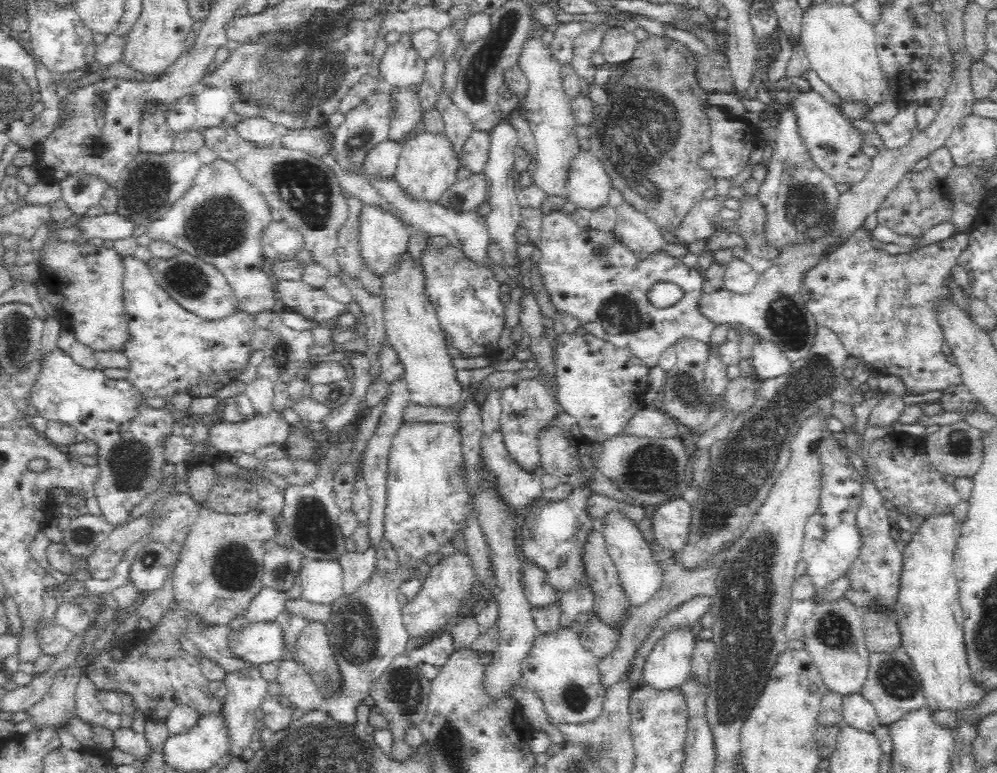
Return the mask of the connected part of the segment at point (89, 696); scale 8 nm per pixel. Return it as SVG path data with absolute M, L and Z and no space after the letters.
M86 668L80 670L80 679L76 684L75 692L77 718L80 718L82 722L91 726L105 727L112 731L121 726L121 718L110 714L99 704L97 700L99 691L87 675Z

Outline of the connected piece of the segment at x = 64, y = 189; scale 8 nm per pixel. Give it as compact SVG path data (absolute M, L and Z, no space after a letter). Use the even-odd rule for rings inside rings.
M74 172L59 182L61 198L76 215L82 216L85 216L90 206L96 206L102 201L104 193L112 184L105 176L93 172Z

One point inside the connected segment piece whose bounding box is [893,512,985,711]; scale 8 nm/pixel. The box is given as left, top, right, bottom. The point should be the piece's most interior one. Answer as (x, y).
(929, 619)

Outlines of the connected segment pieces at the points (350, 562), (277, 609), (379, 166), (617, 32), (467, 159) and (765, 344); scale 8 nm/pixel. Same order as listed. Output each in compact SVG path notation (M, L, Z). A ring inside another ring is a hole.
M370 545L361 556L358 552L344 550L340 552L338 560L343 568L343 590L345 593L352 592L372 574L374 566L377 566L377 550Z
M263 586L250 601L248 608L245 608L242 616L247 623L274 621L282 613L282 606L286 601L286 593Z
M391 138L379 142L366 152L363 165L370 174L376 176L394 175L402 145L402 141Z
M611 22L611 28L607 28L602 34L600 52L605 56L606 62L610 64L620 65L630 60L635 53L636 47L639 45L639 40L635 37L633 32L628 32L621 24Z
M472 131L458 153L459 169L468 174L483 172L488 160L490 139L488 133Z
M762 337L752 344L749 362L759 378L769 379L784 376L791 369L791 362L774 342Z

